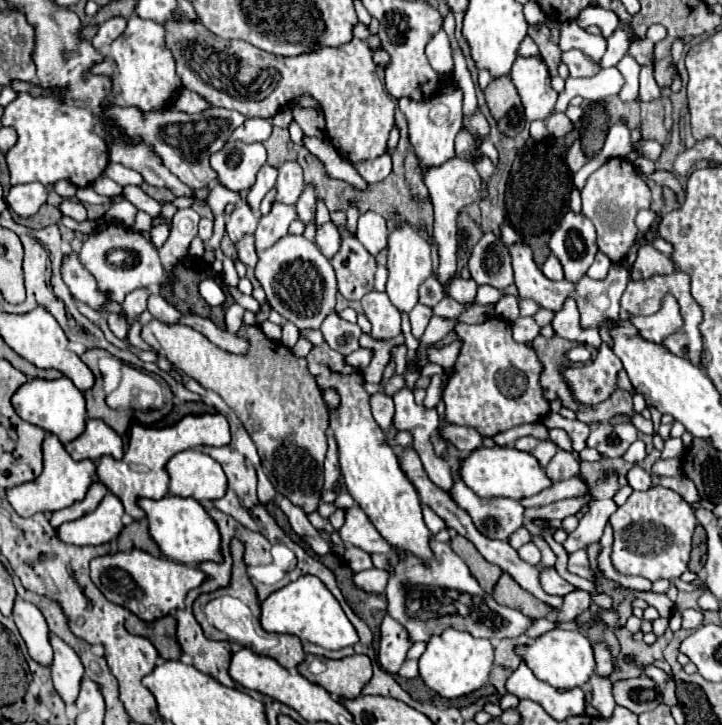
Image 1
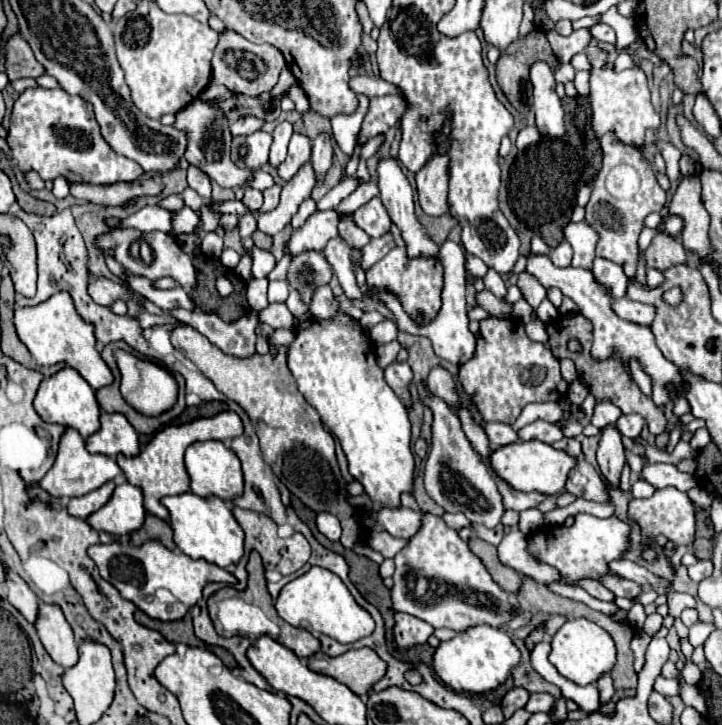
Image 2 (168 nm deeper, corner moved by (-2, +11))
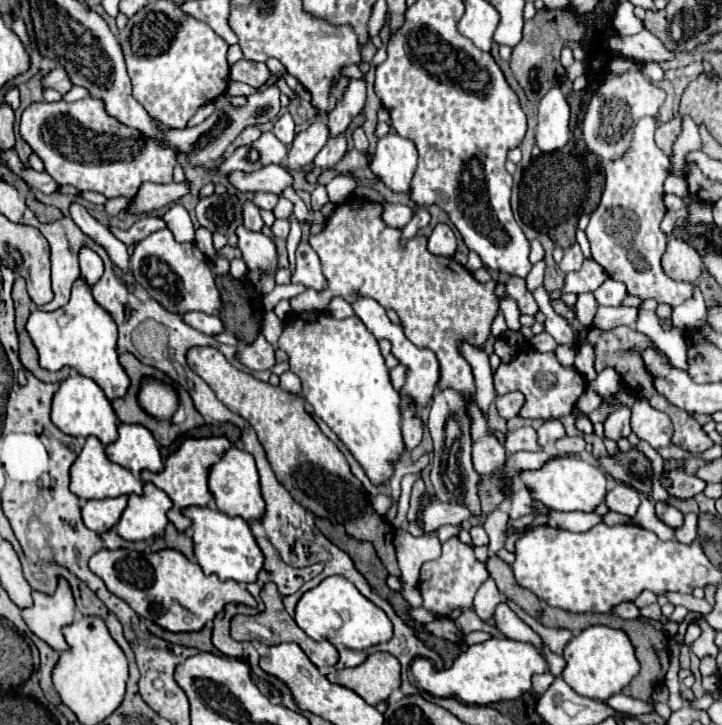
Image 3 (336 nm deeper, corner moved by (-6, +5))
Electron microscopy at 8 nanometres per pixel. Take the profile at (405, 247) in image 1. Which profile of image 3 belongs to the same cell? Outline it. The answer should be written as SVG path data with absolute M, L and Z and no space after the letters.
M387 133L379 139L369 167L393 193L409 193L417 167L415 145L397 133Z

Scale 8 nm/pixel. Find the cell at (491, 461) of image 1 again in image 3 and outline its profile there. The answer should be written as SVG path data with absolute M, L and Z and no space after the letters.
M553 457L535 471L521 471L519 479L527 485L533 499L553 511L593 511L607 493L607 475L581 457Z

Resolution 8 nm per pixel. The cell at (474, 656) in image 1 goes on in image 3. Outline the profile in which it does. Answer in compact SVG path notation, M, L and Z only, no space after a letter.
M497 637L469 645L463 653L459 653L451 669L443 671L443 679L439 679L439 671L433 669L433 663L429 659L415 659L411 665L411 673L421 691L427 691L435 697L451 695L469 705L491 705L495 701L517 699L531 689L531 677L545 671L547 661L535 647L531 647L529 643Z

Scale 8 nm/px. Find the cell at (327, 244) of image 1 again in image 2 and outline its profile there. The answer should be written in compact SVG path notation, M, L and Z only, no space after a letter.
M335 237L327 243L325 247L325 257L327 261L331 263L337 279L339 279L339 285L343 289L343 293L349 297L349 299L363 299L365 293L359 289L357 285L357 279L355 279L355 273L353 273L353 263L351 263L351 257L349 257L349 251L351 247L341 239L341 237Z

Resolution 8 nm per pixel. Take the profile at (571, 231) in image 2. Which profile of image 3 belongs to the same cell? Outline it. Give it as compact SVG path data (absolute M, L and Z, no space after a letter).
M585 259L583 267L579 271L567 273L565 277L565 287L563 291L571 291L571 293L587 293L587 291L595 291L609 275L605 273L605 269L593 261L593 259Z

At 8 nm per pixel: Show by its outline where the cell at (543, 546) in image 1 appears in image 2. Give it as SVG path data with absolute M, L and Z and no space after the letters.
M603 577L601 579L601 583L609 589L609 591L613 591L617 597L639 597L641 595L641 591L643 591L643 587L639 585L639 583L633 583L633 581L627 581L627 579L615 579L615 577Z

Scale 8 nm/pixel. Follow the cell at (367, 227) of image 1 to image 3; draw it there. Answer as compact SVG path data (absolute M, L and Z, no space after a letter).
M383 203L383 213L381 213L381 219L387 227L395 227L395 229L401 229L405 227L413 217L413 211L405 205L391 205L391 203Z

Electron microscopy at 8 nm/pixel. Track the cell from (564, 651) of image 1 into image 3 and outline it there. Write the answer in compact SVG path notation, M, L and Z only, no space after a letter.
M603 625L587 627L579 635L575 635L567 643L567 647L563 651L563 657L567 661L567 665L561 673L565 683L575 693L579 693L583 697L599 699L599 701L605 701L607 697L619 693L625 685L629 685L629 681L639 671L635 651L633 651L631 641L627 639L627 635L619 629L611 629L611 627L603 627Z

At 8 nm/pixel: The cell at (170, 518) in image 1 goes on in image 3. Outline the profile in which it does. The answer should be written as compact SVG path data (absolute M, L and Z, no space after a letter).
M187 507L183 509L183 515L191 517L191 529L193 529L193 549L197 563L201 565L205 575L215 573L221 581L233 579L239 583L249 583L257 579L259 569L263 567L263 553L255 543L255 537L241 517L229 517L213 507Z

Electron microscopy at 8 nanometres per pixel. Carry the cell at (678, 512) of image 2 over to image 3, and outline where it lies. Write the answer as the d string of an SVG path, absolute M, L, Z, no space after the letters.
M655 503L655 513L657 513L657 519L663 521L667 527L671 527L671 529L683 527L685 515L673 505L669 505L669 503Z

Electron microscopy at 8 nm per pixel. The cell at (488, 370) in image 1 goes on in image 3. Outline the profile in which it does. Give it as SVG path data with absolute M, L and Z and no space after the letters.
M523 345L511 361L501 361L497 371L493 371L493 383L497 395L507 395L511 391L523 393L525 403L519 411L519 417L529 419L559 419L563 415L569 415L579 395L585 391L585 379L575 371L575 367L565 369L557 363L555 353L541 353L529 345Z

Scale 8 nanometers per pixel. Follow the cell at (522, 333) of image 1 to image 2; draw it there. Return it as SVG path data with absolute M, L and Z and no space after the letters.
M527 271L517 275L517 287L521 289L523 297L529 301L529 305L533 309L537 309L539 303L547 297L545 295L545 287L539 285L539 281L535 281L535 277L531 277L531 273L527 273Z

